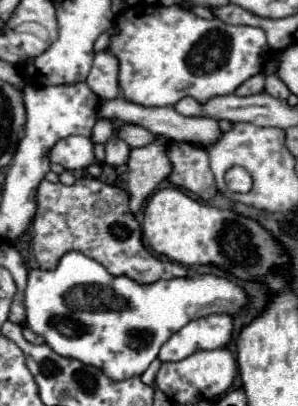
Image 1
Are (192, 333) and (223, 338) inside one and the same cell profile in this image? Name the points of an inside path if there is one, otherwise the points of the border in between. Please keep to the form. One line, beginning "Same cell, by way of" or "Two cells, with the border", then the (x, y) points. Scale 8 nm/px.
Same cell, by way of (208, 333)

